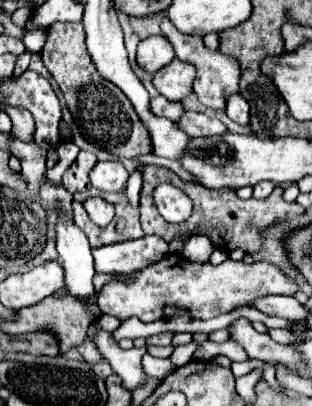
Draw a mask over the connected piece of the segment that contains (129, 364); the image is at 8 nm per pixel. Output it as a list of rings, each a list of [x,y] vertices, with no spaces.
[[[98,330],[96,338],[94,338],[100,354],[110,362],[112,370],[122,378],[124,388],[134,390],[138,384],[142,384],[148,376],[142,370],[142,356],[144,356],[144,348],[130,348],[130,350],[122,350],[112,338],[110,332],[106,330]]]

